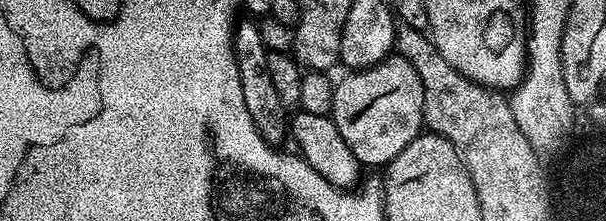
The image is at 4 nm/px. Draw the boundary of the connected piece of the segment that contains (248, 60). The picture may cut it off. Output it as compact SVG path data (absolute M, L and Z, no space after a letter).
M237 21L232 31L232 47L238 64L238 80L242 84L242 100L250 112L250 120L258 128L258 132L265 138L269 146L276 148L281 145L283 138L290 134L290 110L282 104L282 99L274 89L270 77L269 51L266 44L262 44L262 32L255 21Z

